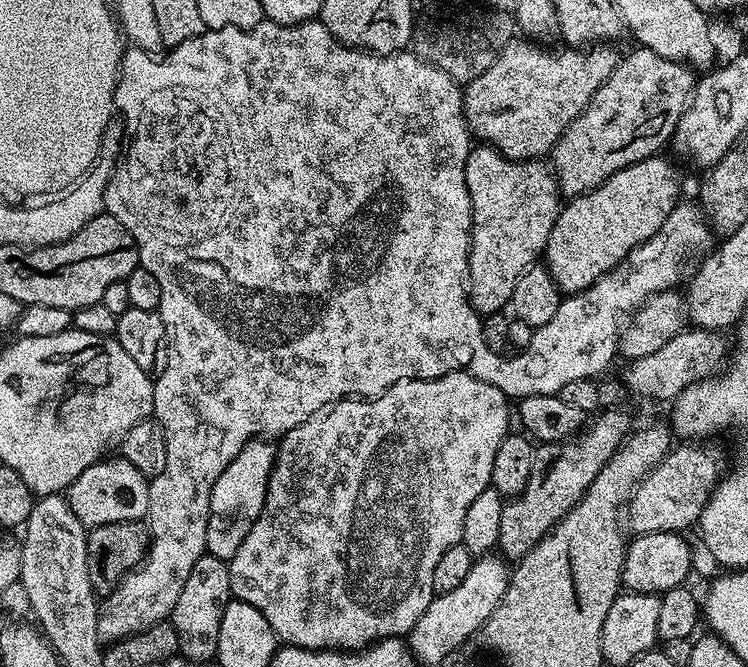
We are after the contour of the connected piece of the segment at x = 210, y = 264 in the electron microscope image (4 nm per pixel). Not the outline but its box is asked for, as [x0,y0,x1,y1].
[98,19,714,646]

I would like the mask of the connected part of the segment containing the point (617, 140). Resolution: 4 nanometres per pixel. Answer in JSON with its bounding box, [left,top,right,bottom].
[550,47,697,198]

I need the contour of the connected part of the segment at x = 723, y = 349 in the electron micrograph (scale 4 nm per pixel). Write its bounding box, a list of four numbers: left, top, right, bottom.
[622,327,730,401]

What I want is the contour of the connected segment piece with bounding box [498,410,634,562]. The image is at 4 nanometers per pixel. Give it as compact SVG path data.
M604 410L596 418L597 420L593 424L591 421L587 427L577 432L575 436L566 440L556 440L553 444L541 443L536 448L534 462L530 466L530 482L526 482L526 490L522 490L520 496L511 497L502 510L502 526L498 529L499 555L509 561L519 562L530 550L534 550L536 543L562 517L570 514L570 510L574 510L574 506L578 506L580 499L590 490L594 478L598 478L602 466L606 466L606 462L620 449L621 444L628 439L634 428L634 423L632 424L631 418L624 413L624 410Z

